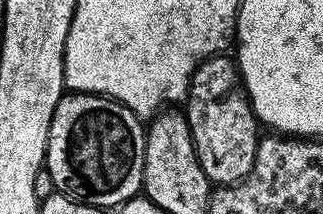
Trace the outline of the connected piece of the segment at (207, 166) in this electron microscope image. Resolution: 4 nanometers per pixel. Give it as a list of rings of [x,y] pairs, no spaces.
[[[215,55],[207,57],[196,67],[190,76],[190,90],[186,92],[184,112],[186,122],[192,131],[192,139],[196,147],[196,155],[200,159],[200,167],[204,175],[215,186],[234,185],[242,181],[252,171],[252,163],[256,159],[256,151],[260,140],[260,122],[254,116],[254,109],[242,88],[242,78],[238,75],[238,67],[233,56]]]

